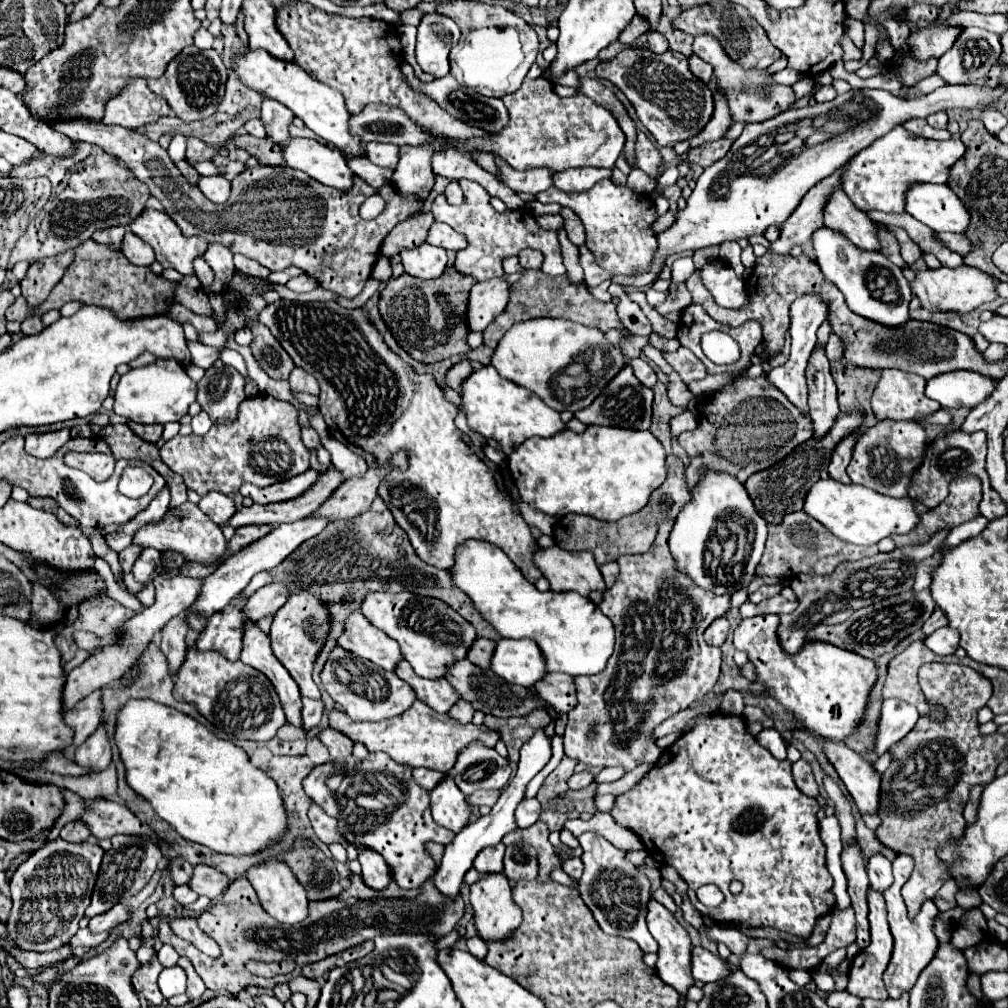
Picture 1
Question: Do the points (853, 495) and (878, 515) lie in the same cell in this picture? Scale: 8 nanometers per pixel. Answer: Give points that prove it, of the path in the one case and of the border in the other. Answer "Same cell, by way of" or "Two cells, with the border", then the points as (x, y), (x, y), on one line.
Same cell, by way of (862, 511)

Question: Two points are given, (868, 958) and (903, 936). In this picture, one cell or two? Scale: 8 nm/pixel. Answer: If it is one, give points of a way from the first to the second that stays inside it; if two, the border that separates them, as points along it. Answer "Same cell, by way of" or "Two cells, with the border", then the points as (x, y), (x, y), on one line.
Two cells, with the border (883, 893), (885, 903), (887, 904), (887, 919), (894, 939), (892, 957), (883, 975), (883, 983), (885, 989), (888, 991), (889, 999)

